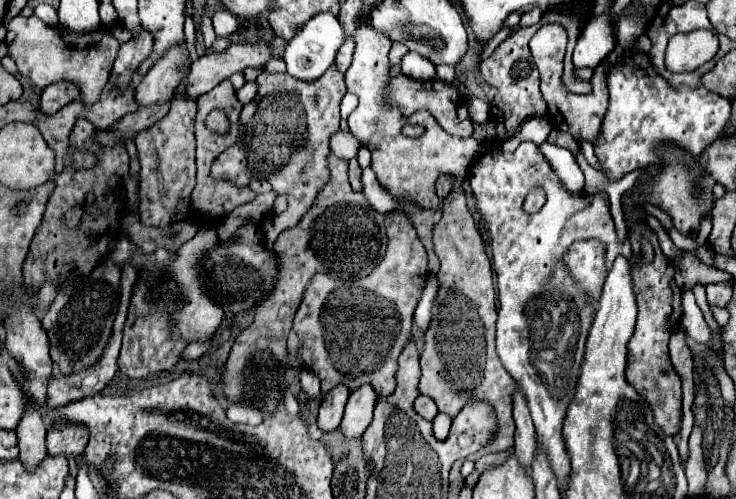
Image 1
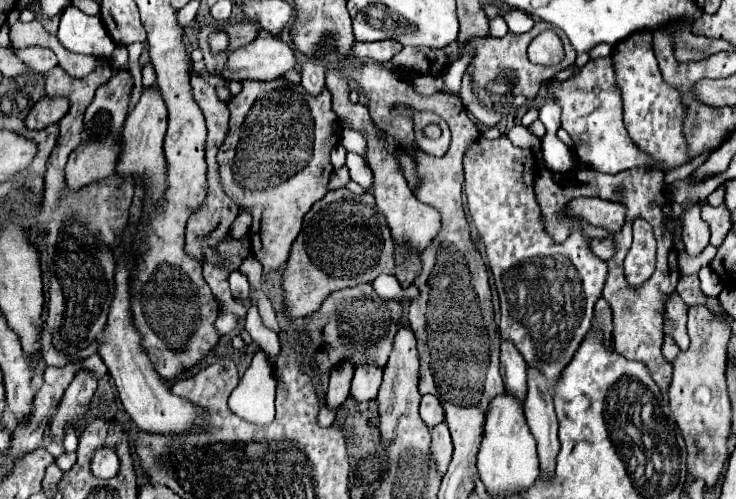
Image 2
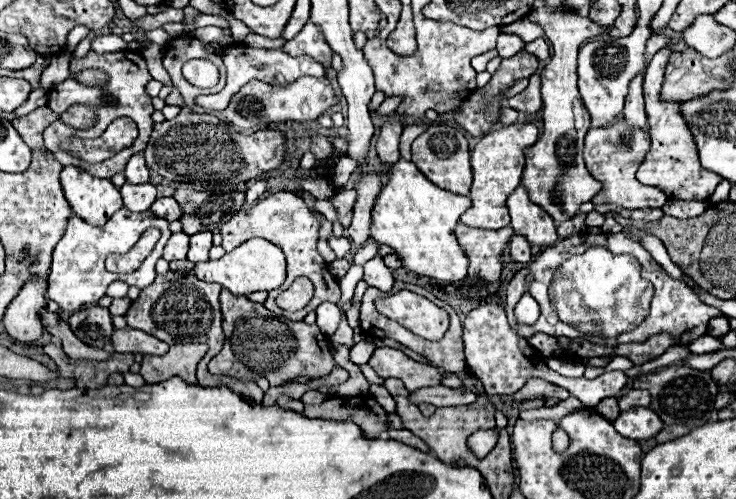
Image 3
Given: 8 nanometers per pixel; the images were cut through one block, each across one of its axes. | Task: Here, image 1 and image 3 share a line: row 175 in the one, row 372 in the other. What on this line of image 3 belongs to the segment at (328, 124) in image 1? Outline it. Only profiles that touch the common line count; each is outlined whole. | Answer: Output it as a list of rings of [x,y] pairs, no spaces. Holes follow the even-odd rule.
[[[224,290],[220,292],[220,306],[226,342],[222,352],[208,364],[212,374],[232,376],[246,382],[254,382],[256,378],[264,376],[268,378],[270,386],[280,386],[298,376],[322,378],[336,366],[330,352],[330,340],[316,324],[278,318],[262,304],[250,302],[244,296],[232,296],[232,292]]]

